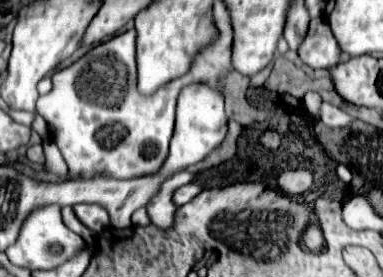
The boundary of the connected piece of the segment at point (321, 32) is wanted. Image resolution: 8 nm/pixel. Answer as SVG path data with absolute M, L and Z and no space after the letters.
M323 18L311 20L309 32L299 48L299 56L311 68L333 68L341 62L341 48Z

